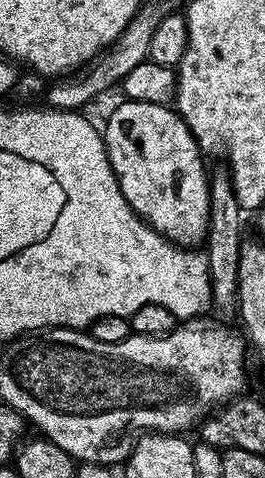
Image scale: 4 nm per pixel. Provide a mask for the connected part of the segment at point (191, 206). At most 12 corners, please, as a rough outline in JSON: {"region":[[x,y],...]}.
{"region":[[174,107],[102,133],[125,202],[180,248],[211,227],[204,153]]}

